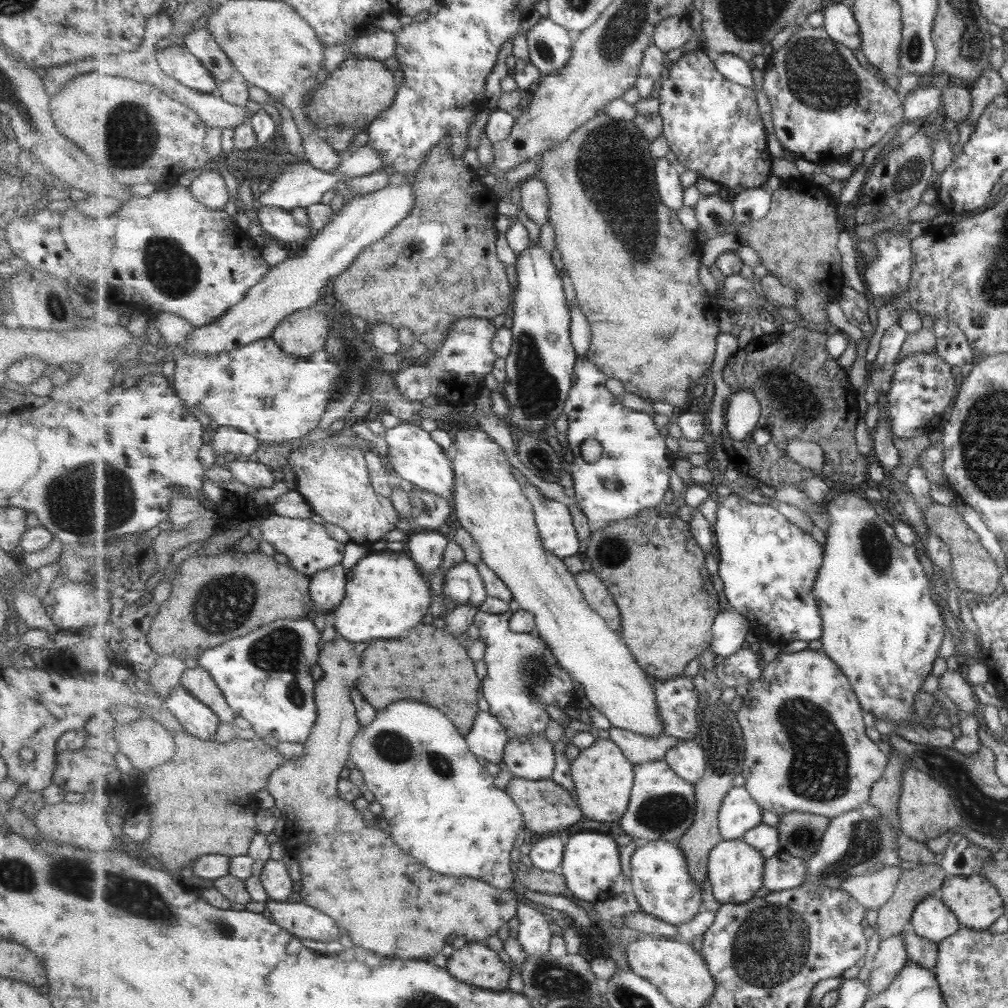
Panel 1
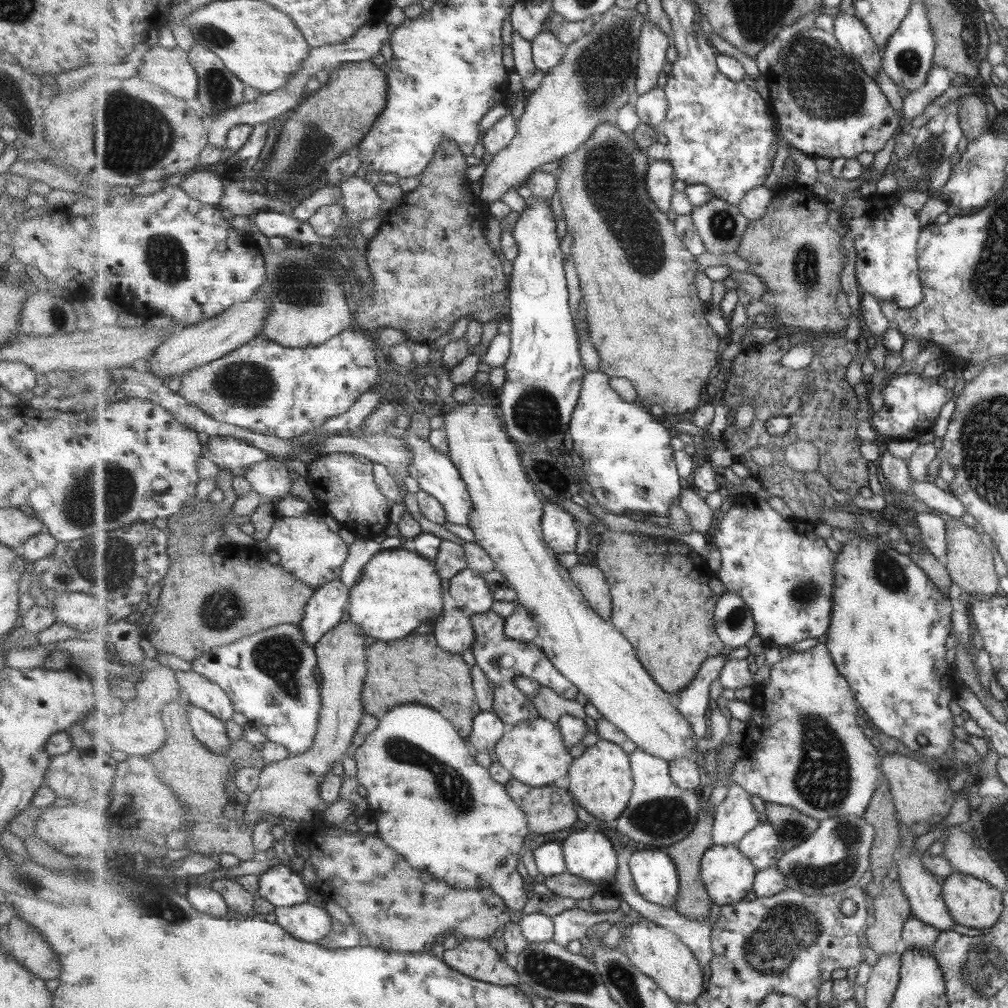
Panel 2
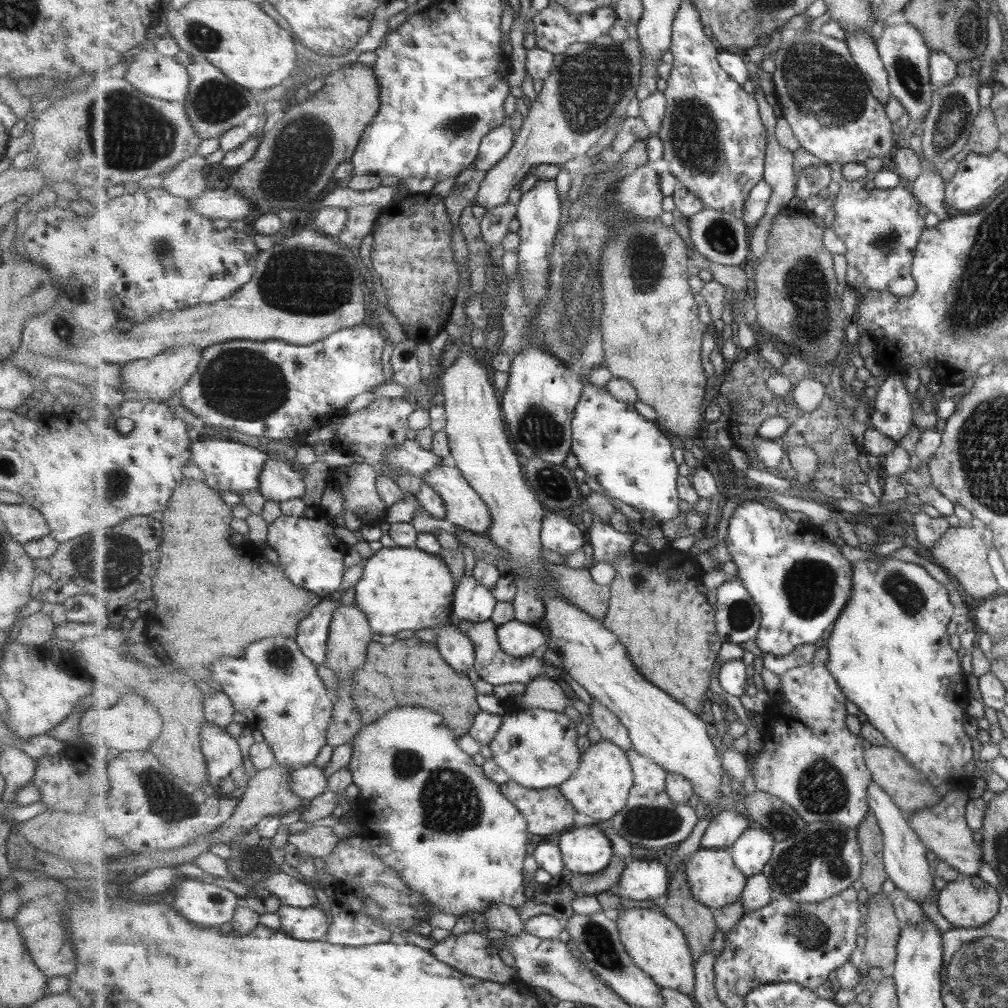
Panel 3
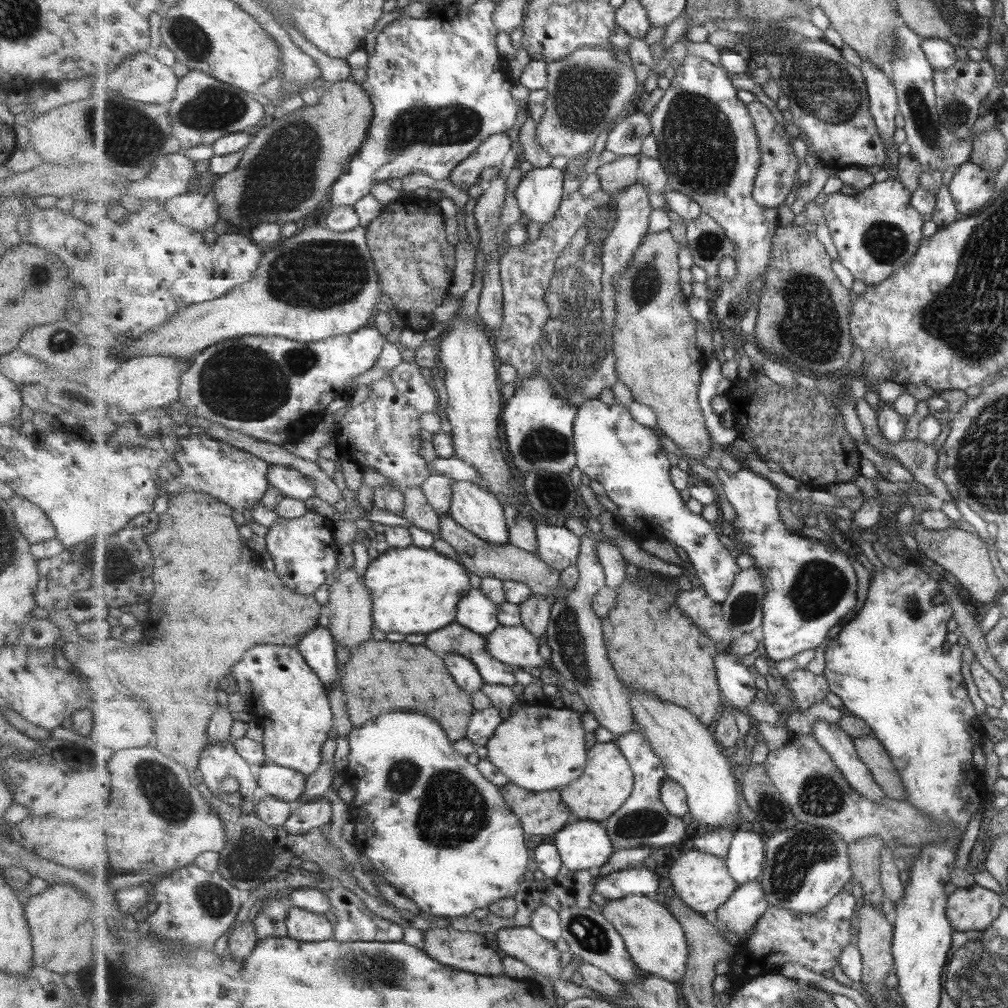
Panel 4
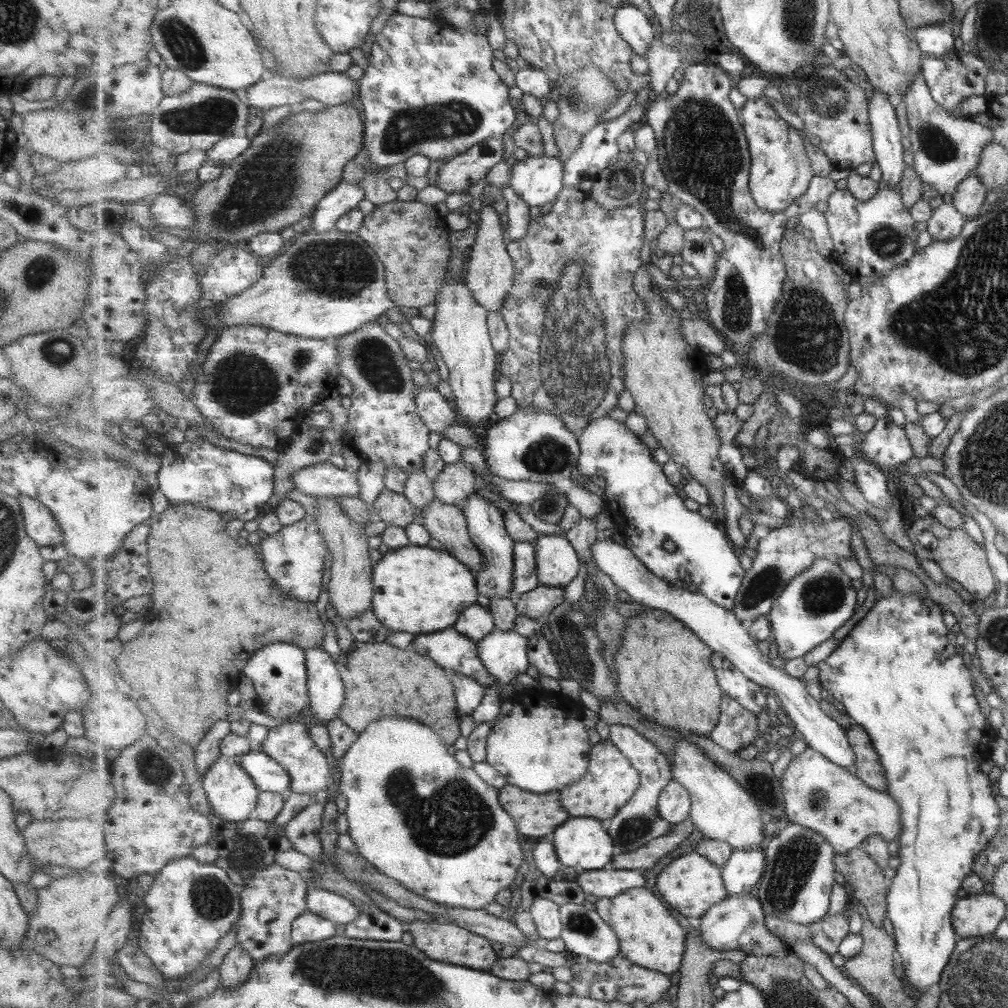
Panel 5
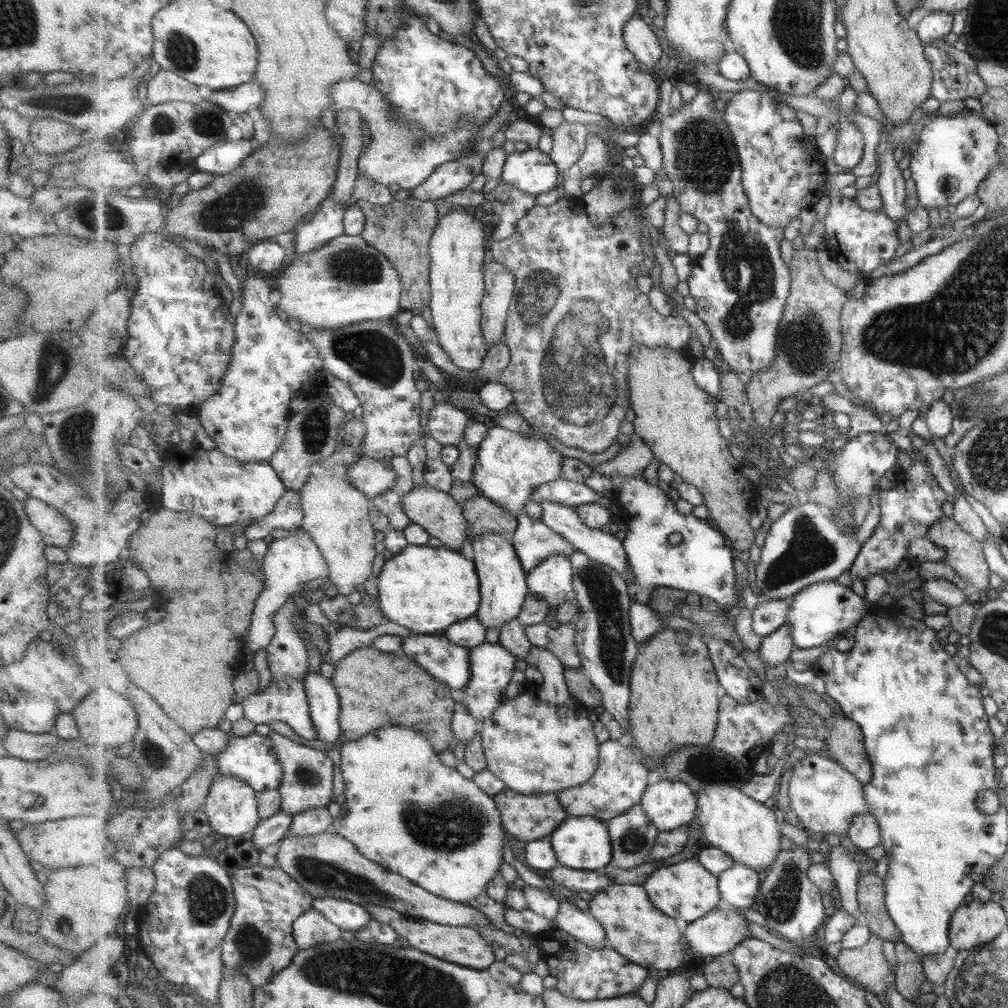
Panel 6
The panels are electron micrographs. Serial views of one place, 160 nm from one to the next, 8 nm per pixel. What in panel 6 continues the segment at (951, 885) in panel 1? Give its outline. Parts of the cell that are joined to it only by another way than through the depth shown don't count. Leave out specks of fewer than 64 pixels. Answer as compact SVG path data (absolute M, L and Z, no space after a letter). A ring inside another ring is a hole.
M990 900L961 904L950 918L951 948L969 950L994 941L1005 930L1005 915L1000 903Z

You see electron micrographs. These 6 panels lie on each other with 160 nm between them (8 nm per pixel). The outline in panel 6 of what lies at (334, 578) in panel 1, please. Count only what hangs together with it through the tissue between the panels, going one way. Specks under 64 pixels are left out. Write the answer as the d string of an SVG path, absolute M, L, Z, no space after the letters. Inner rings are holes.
M319 670L316 673L307 673L305 680L318 740L329 747L334 747L343 736L339 722L341 706L339 706L338 690L332 679L323 677Z

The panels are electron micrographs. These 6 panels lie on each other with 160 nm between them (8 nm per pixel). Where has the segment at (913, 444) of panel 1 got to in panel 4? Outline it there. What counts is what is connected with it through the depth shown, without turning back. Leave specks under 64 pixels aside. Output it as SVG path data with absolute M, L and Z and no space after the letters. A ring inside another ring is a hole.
M920 523L913 524L913 531L915 531L913 540L925 558L954 576L963 590L969 592L975 602L989 605L989 600L995 598L995 594L999 592L999 580L993 574L993 566L989 562L989 554L987 554L985 544L977 536L971 536L970 529L963 525L954 525L941 531L927 530Z

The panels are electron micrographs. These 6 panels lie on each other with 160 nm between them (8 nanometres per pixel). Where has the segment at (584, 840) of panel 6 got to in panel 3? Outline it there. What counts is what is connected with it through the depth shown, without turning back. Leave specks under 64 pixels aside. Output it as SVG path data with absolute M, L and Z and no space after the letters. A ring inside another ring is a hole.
M581 826L565 830L561 836L565 866L575 874L601 872L614 859L614 844L597 826Z

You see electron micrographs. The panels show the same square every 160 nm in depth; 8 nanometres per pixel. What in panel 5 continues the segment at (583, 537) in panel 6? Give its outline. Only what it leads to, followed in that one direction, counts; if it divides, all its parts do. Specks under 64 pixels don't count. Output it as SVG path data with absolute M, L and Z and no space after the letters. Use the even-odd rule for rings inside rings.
M600 536L593 544L591 553L593 553L595 565L606 572L605 574L617 584L617 587L629 594L633 601L642 602L646 607L663 610L682 620L695 634L699 634L699 638L702 638L702 641L706 642L714 652L721 652L753 682L768 687L795 726L796 733L805 740L808 747L818 750L831 762L855 772L856 754L849 742L846 729L823 713L819 701L809 692L802 678L791 677L783 669L771 664L769 656L765 656L759 650L748 625L735 614L734 610L727 610L727 607L719 606L718 603L699 592L689 592L687 589L683 590L667 583L664 579L655 576L626 546L621 546L611 539L603 539Z

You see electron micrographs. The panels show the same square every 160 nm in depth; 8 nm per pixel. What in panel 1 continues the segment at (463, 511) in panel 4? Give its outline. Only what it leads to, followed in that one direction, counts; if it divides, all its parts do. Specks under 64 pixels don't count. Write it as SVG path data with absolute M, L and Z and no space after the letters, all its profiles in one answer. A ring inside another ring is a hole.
M402 422L385 431L388 444L388 458L399 478L412 482L417 489L438 494L447 500L454 498L456 474L451 454L435 442L433 435L414 423Z

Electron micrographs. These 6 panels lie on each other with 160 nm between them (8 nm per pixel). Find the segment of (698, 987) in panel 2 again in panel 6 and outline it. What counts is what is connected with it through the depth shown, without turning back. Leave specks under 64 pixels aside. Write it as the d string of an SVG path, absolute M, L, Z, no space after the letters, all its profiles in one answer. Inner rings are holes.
M609 885L591 897L588 908L588 912L603 925L609 946L635 964L651 971L657 969L664 974L675 973L689 957L688 951L683 949L683 934L679 932L675 918L659 910L643 886Z

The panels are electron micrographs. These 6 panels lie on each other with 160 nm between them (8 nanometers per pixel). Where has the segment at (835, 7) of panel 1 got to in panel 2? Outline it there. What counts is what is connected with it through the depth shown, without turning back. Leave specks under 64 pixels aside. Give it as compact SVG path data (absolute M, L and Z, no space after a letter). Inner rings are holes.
M844 13L837 15L832 32L842 48L863 65L867 75L875 77L877 72L883 69L883 53L879 50L877 42L873 40L865 23L855 14L853 16Z

